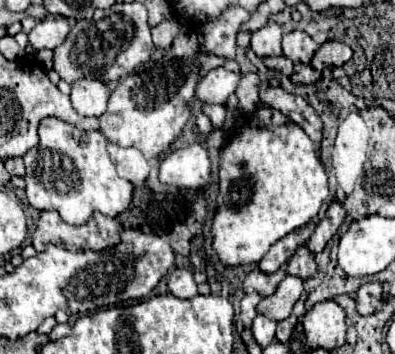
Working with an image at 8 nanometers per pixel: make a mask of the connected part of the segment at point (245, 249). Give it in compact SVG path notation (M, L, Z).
M258 103L252 115L242 117L242 127L228 131L226 145L218 155L218 197L212 219L212 247L224 265L258 263L266 251L290 231L312 221L322 201L330 195L324 165L320 163L314 143L304 129L280 111Z

